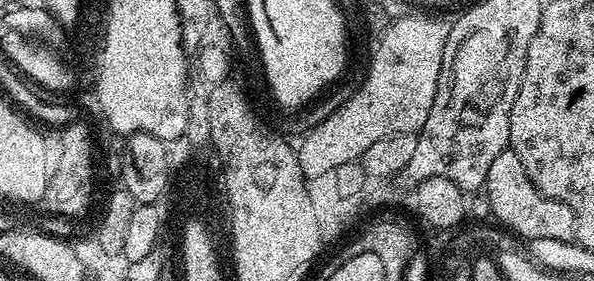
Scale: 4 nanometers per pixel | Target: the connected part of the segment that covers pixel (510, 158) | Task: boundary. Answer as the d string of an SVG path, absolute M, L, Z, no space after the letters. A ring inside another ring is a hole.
M513 151L496 155L492 168L488 170L488 179L484 186L484 194L490 200L490 209L498 216L497 224L505 227L511 234L519 238L526 237L527 242L536 239L556 239L574 241L574 216L564 203L546 197L528 179L524 171L524 163Z

